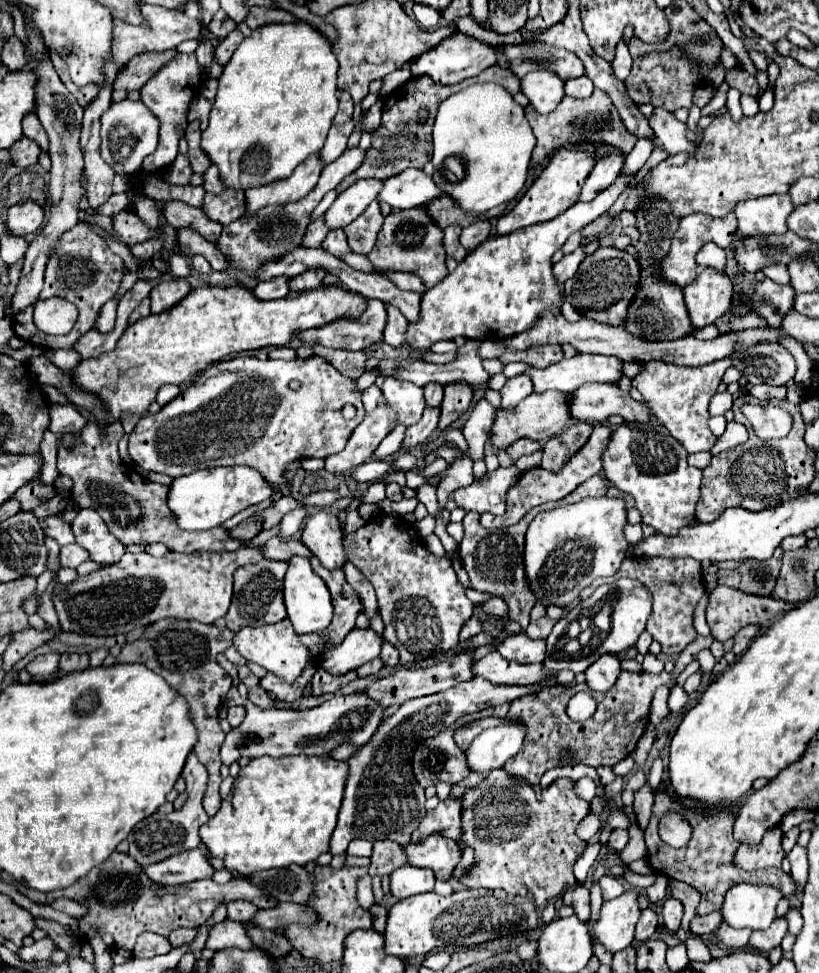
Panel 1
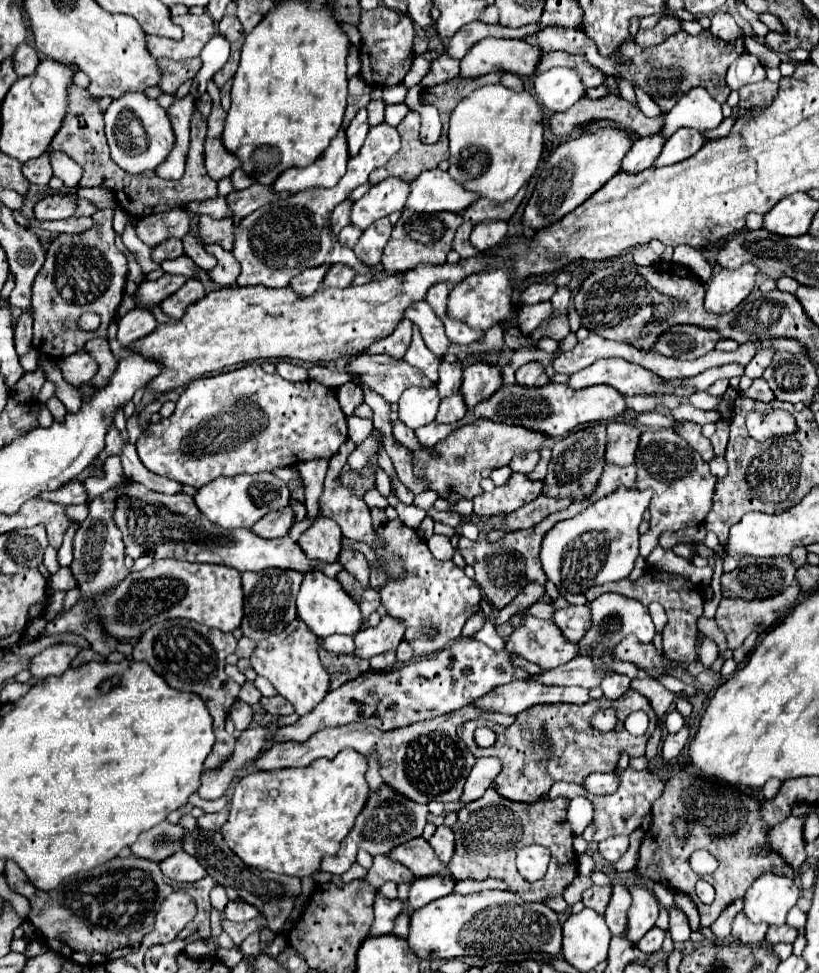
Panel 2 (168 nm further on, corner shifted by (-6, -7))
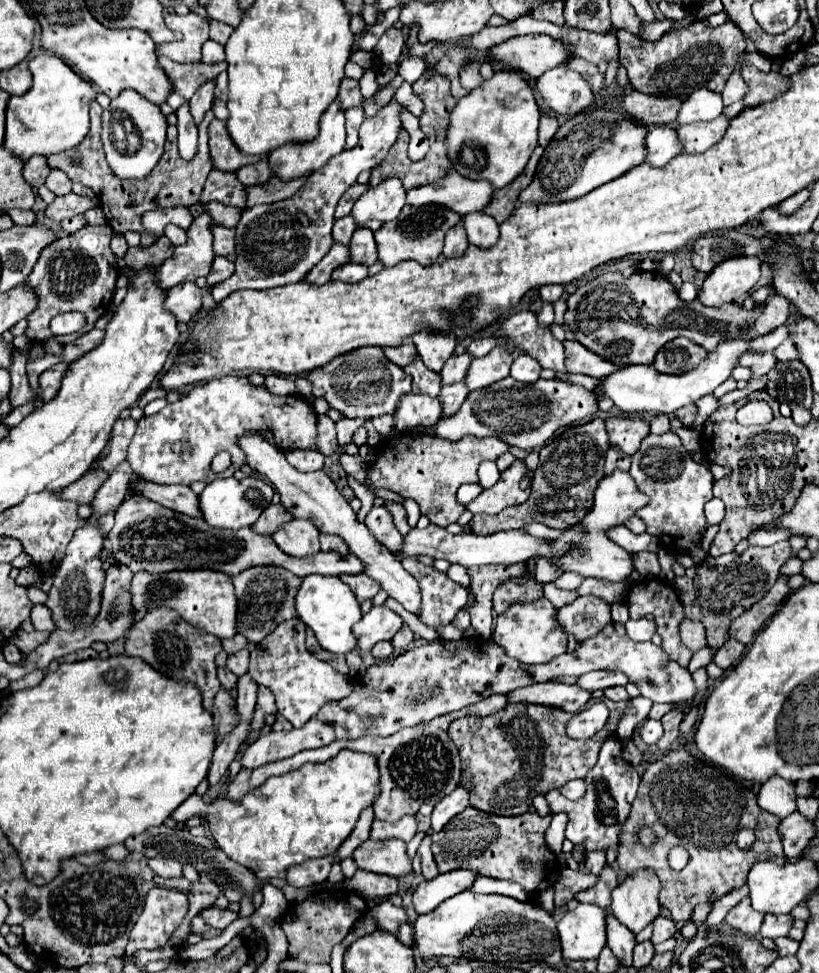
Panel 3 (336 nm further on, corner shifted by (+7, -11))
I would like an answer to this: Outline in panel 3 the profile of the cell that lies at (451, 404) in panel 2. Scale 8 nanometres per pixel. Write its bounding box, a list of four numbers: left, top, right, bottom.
[439,381,469,417]

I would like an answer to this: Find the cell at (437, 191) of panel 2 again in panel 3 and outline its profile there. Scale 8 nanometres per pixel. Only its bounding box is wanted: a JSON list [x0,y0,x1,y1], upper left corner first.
[407,173,493,215]

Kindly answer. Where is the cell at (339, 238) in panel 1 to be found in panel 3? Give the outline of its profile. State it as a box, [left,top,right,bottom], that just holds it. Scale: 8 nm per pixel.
[333,215,357,243]

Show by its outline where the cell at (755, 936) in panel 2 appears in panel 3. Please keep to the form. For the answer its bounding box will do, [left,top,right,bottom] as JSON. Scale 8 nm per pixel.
[725,897,765,937]

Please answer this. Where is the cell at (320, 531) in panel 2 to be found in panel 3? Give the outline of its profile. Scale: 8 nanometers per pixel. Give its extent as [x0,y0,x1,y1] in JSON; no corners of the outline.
[273,519,319,557]

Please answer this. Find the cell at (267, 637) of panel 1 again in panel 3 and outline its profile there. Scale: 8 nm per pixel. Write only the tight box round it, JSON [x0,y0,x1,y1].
[249,619,353,727]

